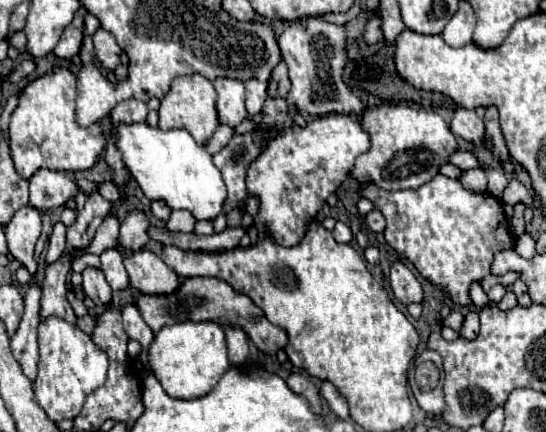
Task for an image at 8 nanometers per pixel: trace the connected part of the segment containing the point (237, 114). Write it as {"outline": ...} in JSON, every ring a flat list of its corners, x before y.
{"outline":[[219,77,213,81,217,89,217,111,219,111,219,121,227,123,231,127,239,125,249,113,245,111,245,83,229,77]]}

